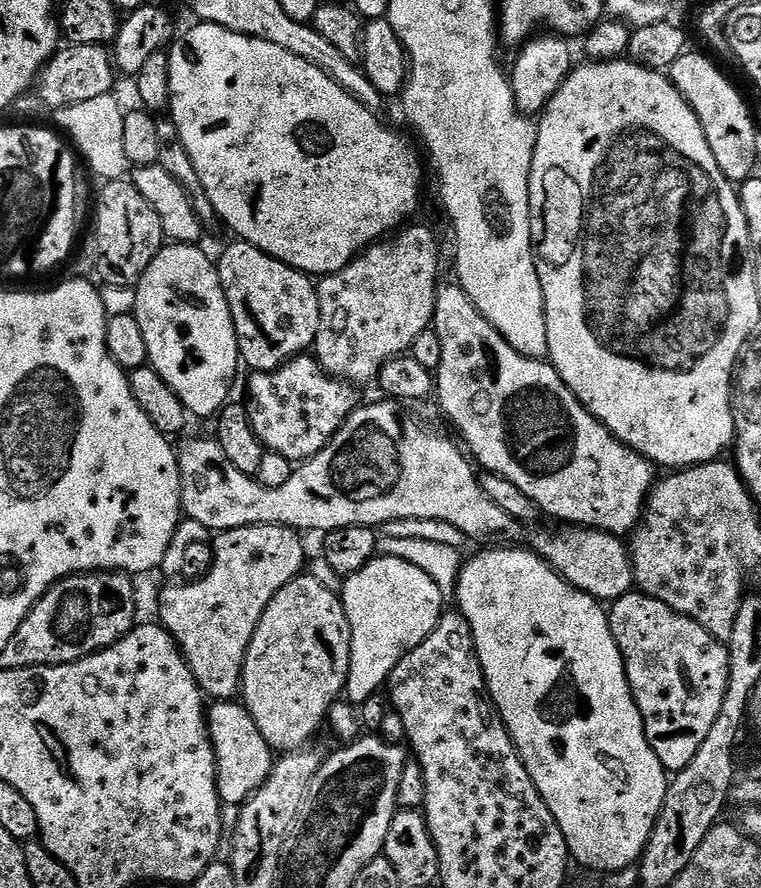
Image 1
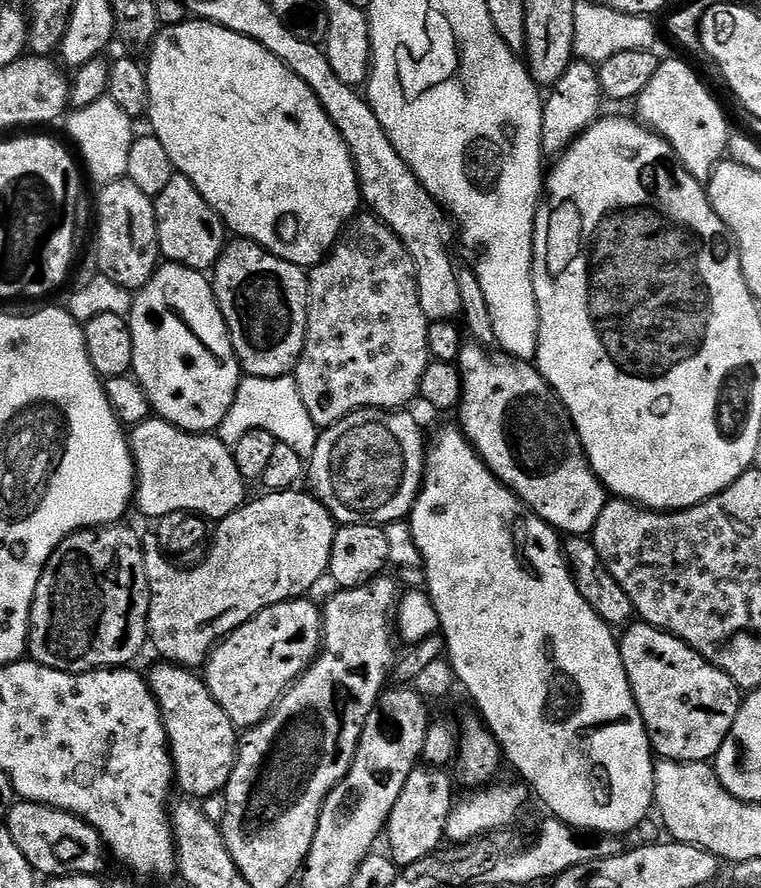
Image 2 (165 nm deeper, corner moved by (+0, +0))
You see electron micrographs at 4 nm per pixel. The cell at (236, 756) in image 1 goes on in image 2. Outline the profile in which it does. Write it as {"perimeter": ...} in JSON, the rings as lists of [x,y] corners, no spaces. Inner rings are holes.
{"perimeter":[[[159,663],[146,672],[146,679],[164,715],[172,763],[176,765],[175,783],[179,791],[181,788],[188,795],[185,797],[200,802],[210,796],[219,796],[230,782],[230,774],[236,765],[238,729],[195,671],[177,664]]]}

